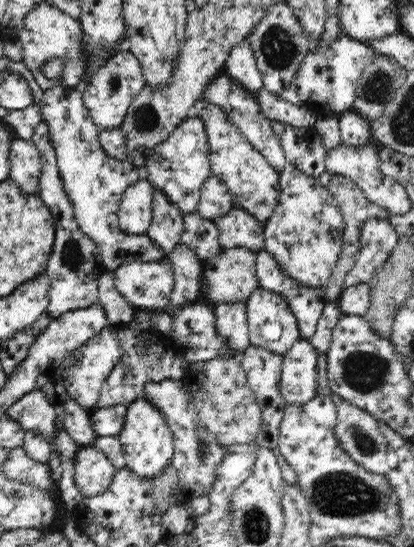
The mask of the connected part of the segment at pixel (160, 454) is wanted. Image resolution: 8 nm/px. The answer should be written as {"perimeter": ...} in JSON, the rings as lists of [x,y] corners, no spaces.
{"perimeter":[[[138,397],[127,405],[124,426],[116,436],[122,445],[125,467],[144,479],[151,481],[171,463],[175,438],[164,415],[146,397]]]}

